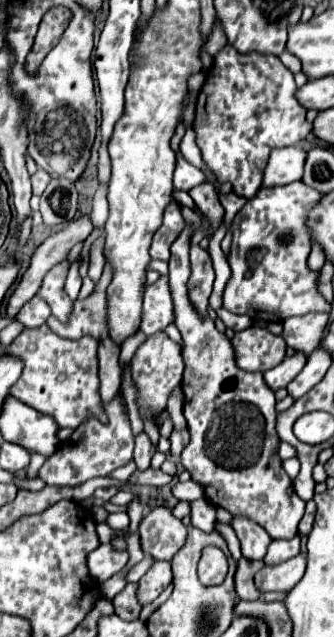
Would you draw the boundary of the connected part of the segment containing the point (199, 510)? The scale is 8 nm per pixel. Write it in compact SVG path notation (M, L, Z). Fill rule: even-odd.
M205 499L199 501L191 501L191 525L199 527L203 531L213 531L213 523L215 523L215 507L209 507L205 503Z

